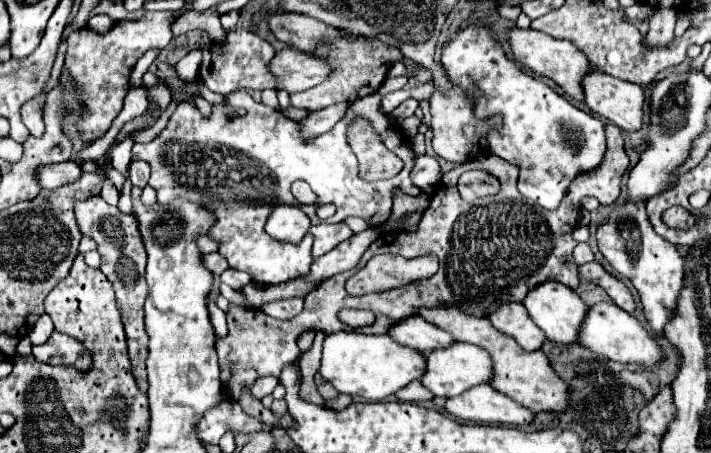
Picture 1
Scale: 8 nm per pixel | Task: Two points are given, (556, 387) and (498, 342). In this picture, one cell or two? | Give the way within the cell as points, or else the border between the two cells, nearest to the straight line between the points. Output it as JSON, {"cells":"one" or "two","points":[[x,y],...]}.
{"cells":"one","points":[[498,356]]}

